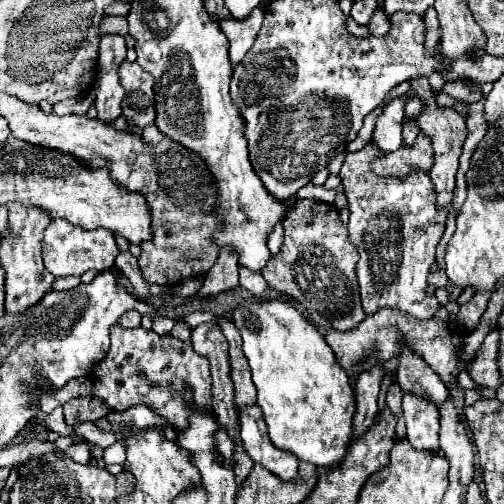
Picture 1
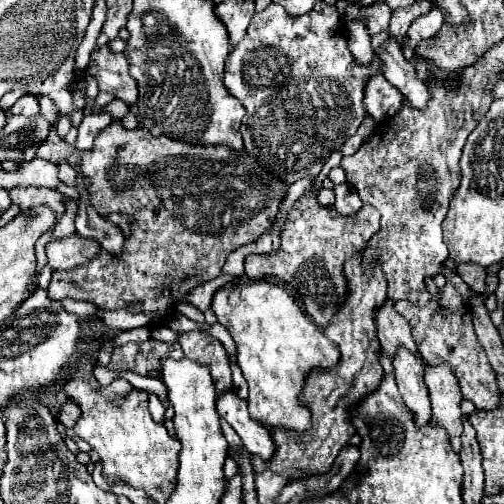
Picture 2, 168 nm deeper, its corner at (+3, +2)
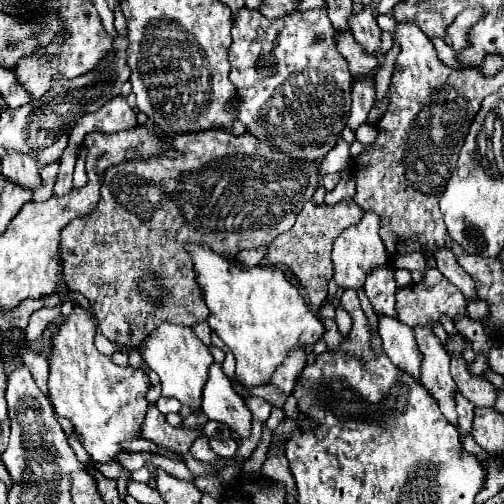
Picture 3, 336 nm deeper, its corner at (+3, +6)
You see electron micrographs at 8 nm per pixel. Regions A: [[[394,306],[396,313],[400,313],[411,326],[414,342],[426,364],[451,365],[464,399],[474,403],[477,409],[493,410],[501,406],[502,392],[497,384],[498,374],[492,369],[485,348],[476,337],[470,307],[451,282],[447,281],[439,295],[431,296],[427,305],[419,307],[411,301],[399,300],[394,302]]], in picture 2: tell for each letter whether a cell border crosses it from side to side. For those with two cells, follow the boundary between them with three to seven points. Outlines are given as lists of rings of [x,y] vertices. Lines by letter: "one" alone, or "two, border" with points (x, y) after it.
A: one

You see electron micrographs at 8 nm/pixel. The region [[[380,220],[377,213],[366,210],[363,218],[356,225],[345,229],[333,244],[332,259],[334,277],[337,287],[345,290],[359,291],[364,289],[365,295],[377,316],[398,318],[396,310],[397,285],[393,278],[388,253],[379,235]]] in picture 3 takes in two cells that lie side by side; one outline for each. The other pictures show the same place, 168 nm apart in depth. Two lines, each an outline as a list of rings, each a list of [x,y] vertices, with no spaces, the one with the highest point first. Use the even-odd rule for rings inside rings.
[[[366,210],[363,218],[356,225],[345,229],[333,244],[332,259],[334,277],[337,287],[345,290],[359,291],[364,289],[365,280],[372,269],[389,263],[388,253],[379,235],[380,220],[377,213]]]
[[[390,264],[372,269],[365,280],[365,295],[377,316],[398,318],[396,310],[397,285],[393,278],[393,268]]]

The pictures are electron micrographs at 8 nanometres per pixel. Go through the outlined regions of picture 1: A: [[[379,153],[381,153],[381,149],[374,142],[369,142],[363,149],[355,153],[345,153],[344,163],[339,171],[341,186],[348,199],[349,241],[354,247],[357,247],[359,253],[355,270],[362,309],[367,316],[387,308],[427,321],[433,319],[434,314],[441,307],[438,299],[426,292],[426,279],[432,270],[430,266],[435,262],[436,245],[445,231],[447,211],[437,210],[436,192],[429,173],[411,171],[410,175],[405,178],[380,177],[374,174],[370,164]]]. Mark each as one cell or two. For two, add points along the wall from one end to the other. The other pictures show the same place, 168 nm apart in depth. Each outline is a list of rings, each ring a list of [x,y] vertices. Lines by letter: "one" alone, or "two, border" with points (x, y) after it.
A: one

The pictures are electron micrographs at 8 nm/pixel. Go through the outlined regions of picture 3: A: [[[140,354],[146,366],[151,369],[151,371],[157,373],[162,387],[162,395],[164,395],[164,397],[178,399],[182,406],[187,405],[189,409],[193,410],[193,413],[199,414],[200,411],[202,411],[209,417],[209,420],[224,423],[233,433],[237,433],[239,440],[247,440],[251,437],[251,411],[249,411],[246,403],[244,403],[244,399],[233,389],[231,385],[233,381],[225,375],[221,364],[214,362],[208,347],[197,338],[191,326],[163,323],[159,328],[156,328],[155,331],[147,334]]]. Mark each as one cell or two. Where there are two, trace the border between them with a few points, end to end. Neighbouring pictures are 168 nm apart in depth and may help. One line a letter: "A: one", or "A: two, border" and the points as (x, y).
A: two, border (214, 362), (208, 369), (207, 380), (202, 389), (201, 410)

